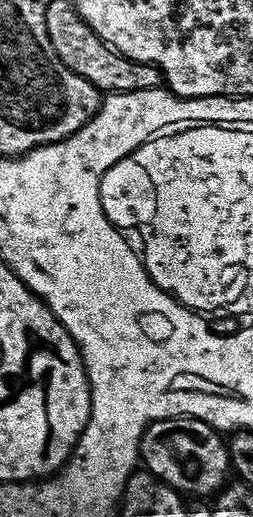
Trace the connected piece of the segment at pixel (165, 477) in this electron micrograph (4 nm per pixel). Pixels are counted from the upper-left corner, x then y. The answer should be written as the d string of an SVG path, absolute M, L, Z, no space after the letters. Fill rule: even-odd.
M191 417L148 424L140 438L139 458L153 477L188 497L215 496L230 475L228 444L221 432L206 421Z

